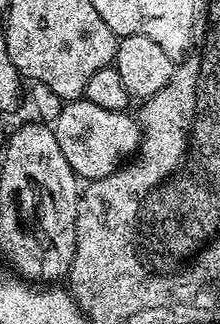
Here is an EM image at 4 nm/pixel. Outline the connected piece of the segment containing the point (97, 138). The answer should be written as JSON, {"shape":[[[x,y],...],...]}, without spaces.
{"shape":[[[77,99],[65,104],[62,115],[54,122],[58,147],[62,147],[62,155],[66,155],[66,163],[76,173],[77,178],[85,182],[97,181],[121,168],[140,148],[140,122],[131,112],[106,111],[106,107],[97,107],[95,103]]]}

